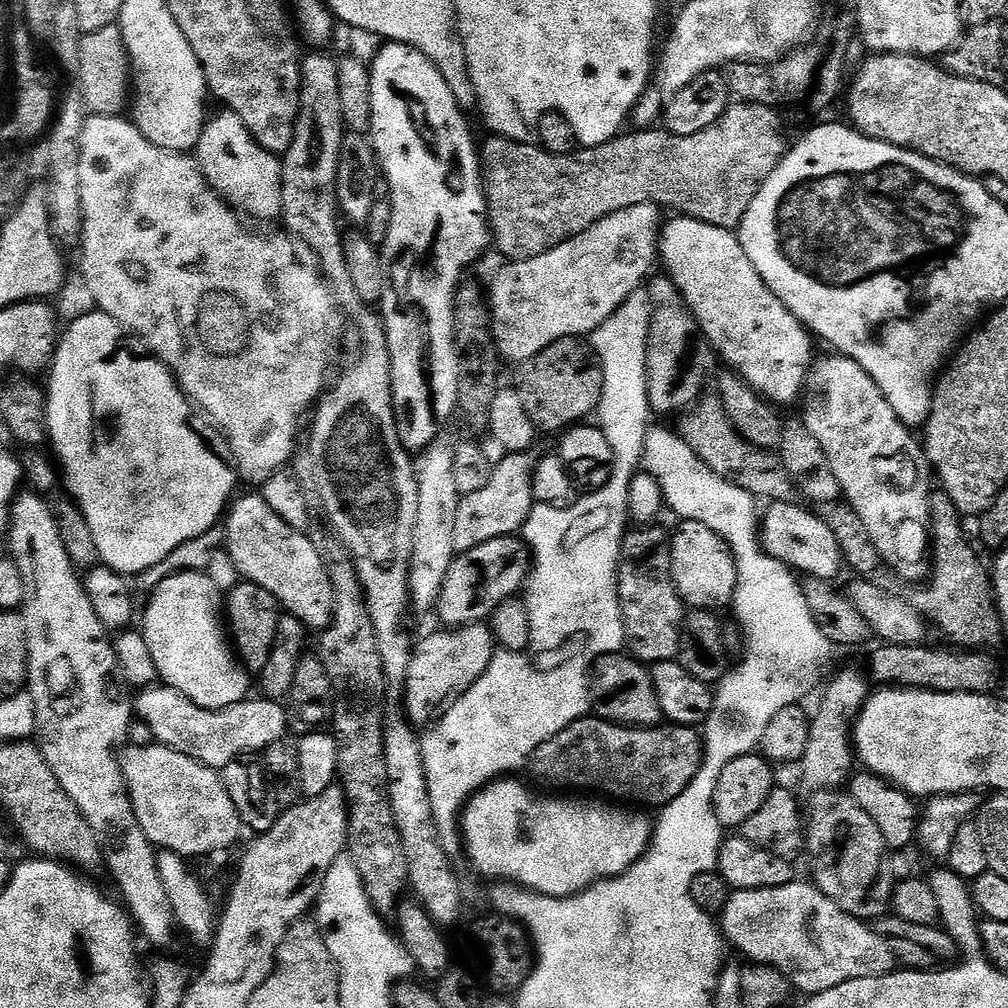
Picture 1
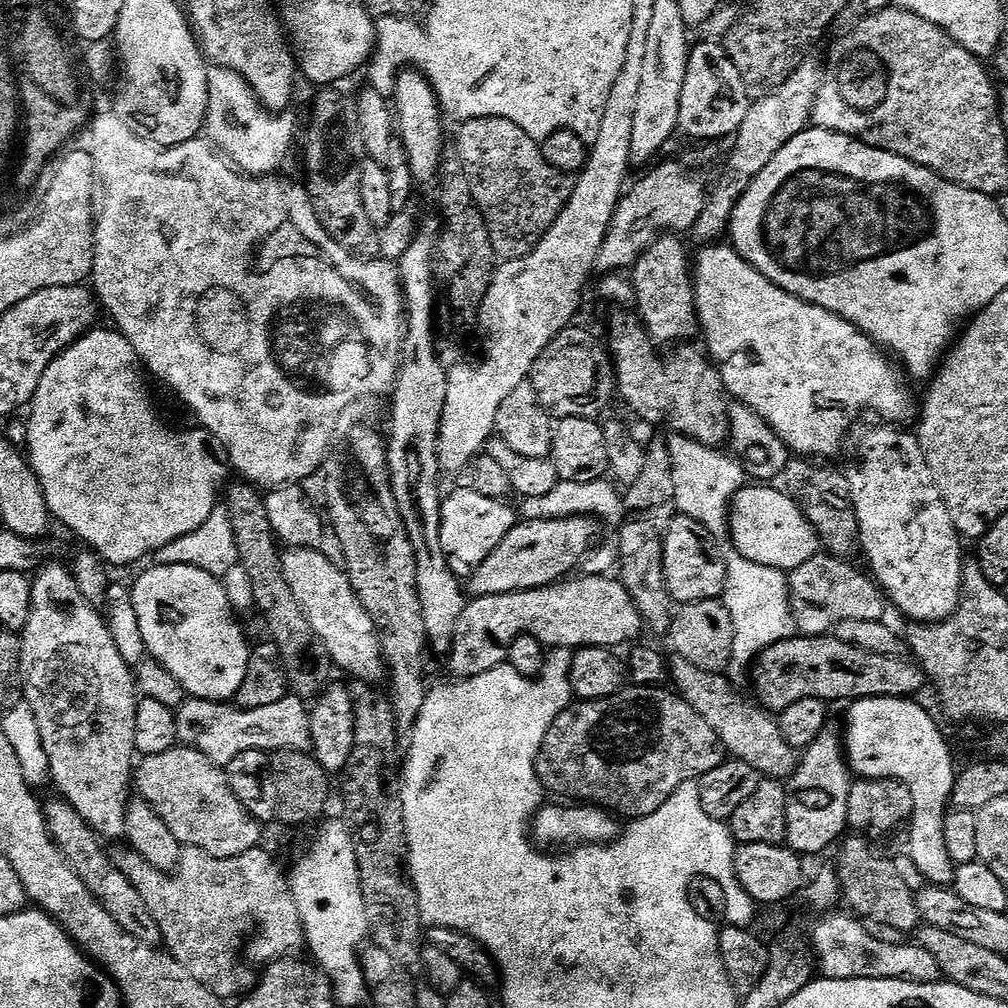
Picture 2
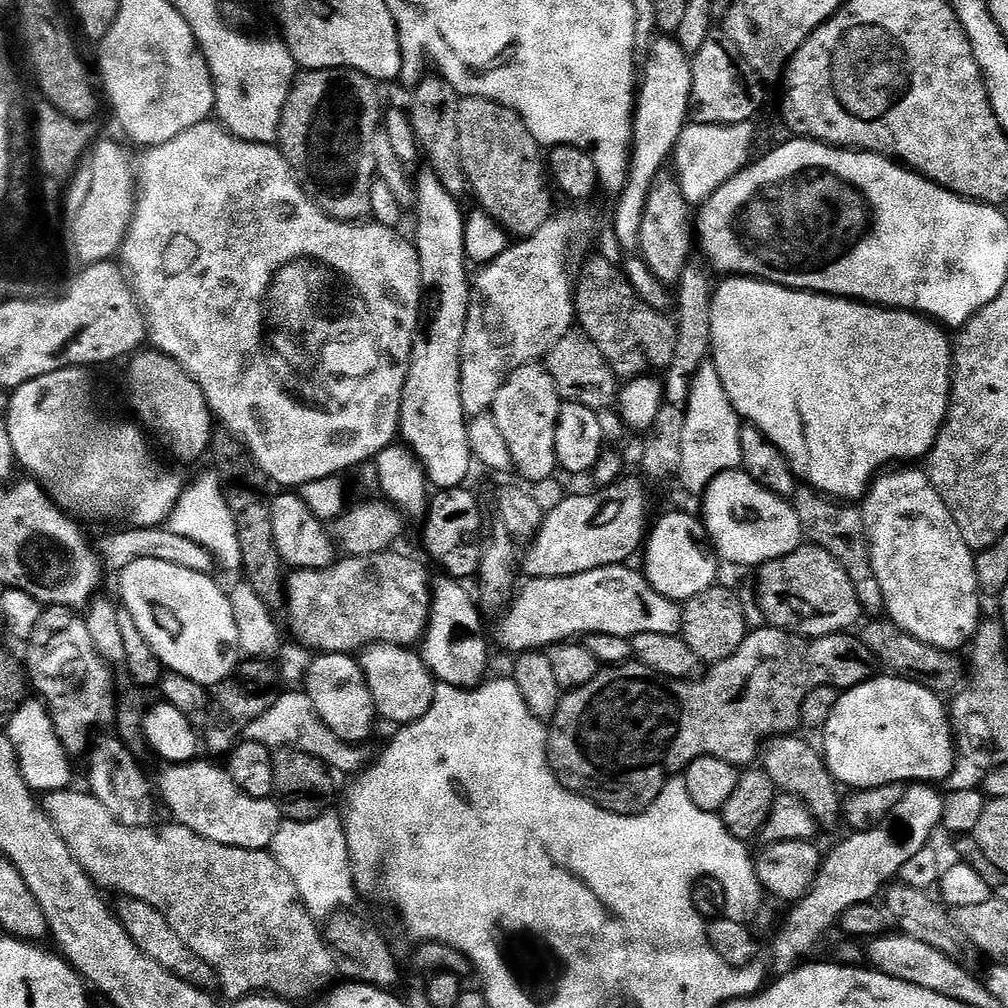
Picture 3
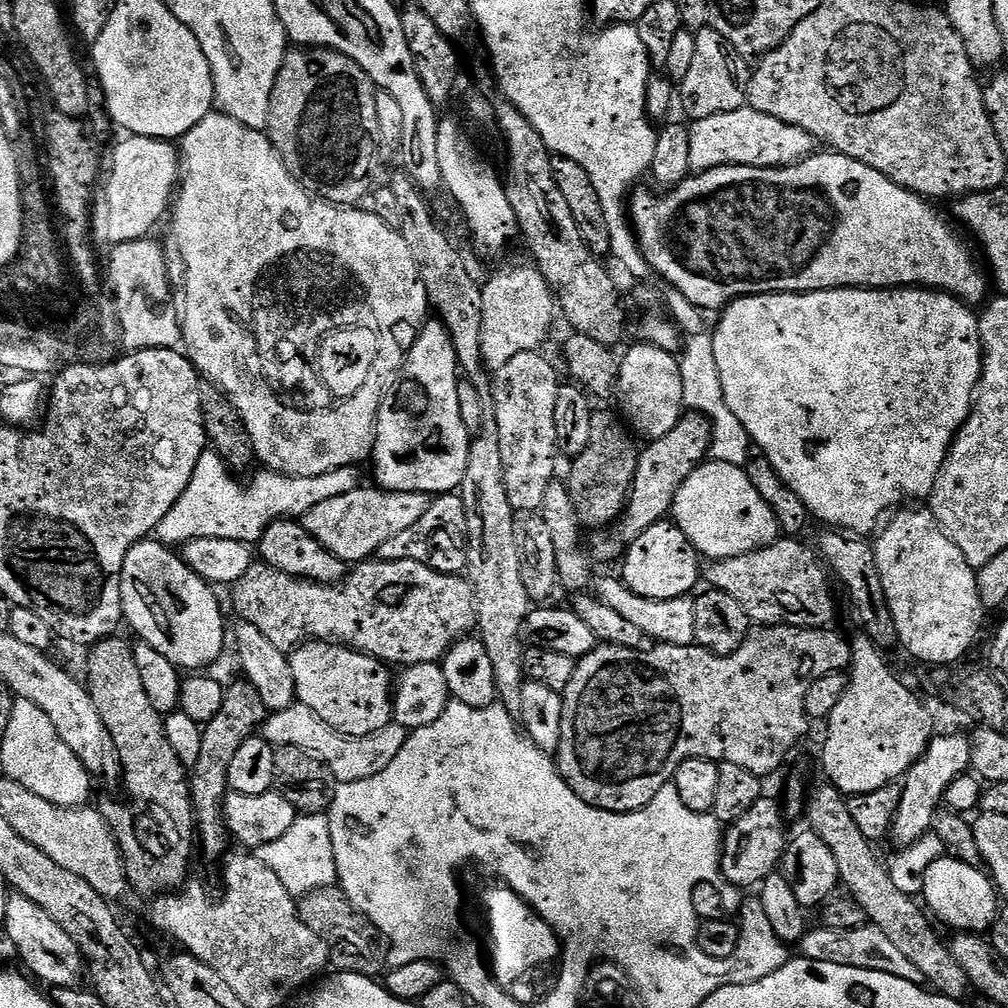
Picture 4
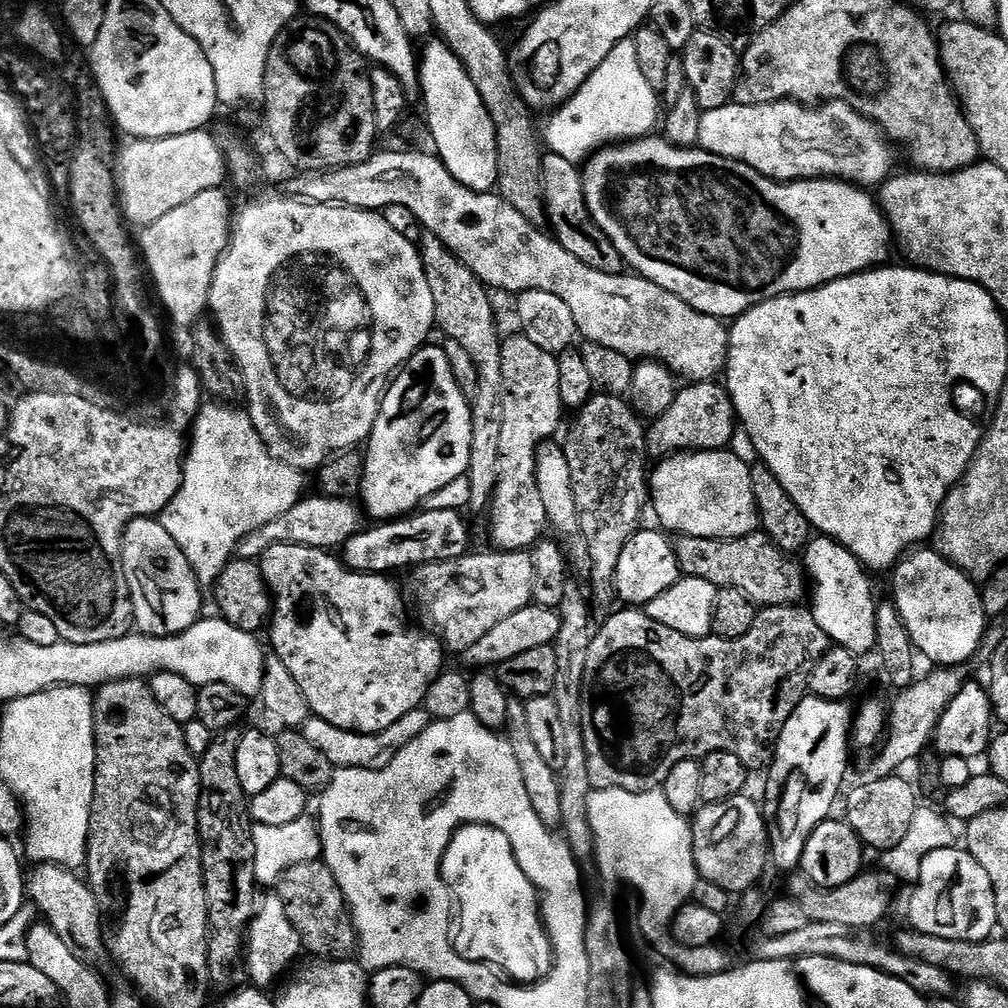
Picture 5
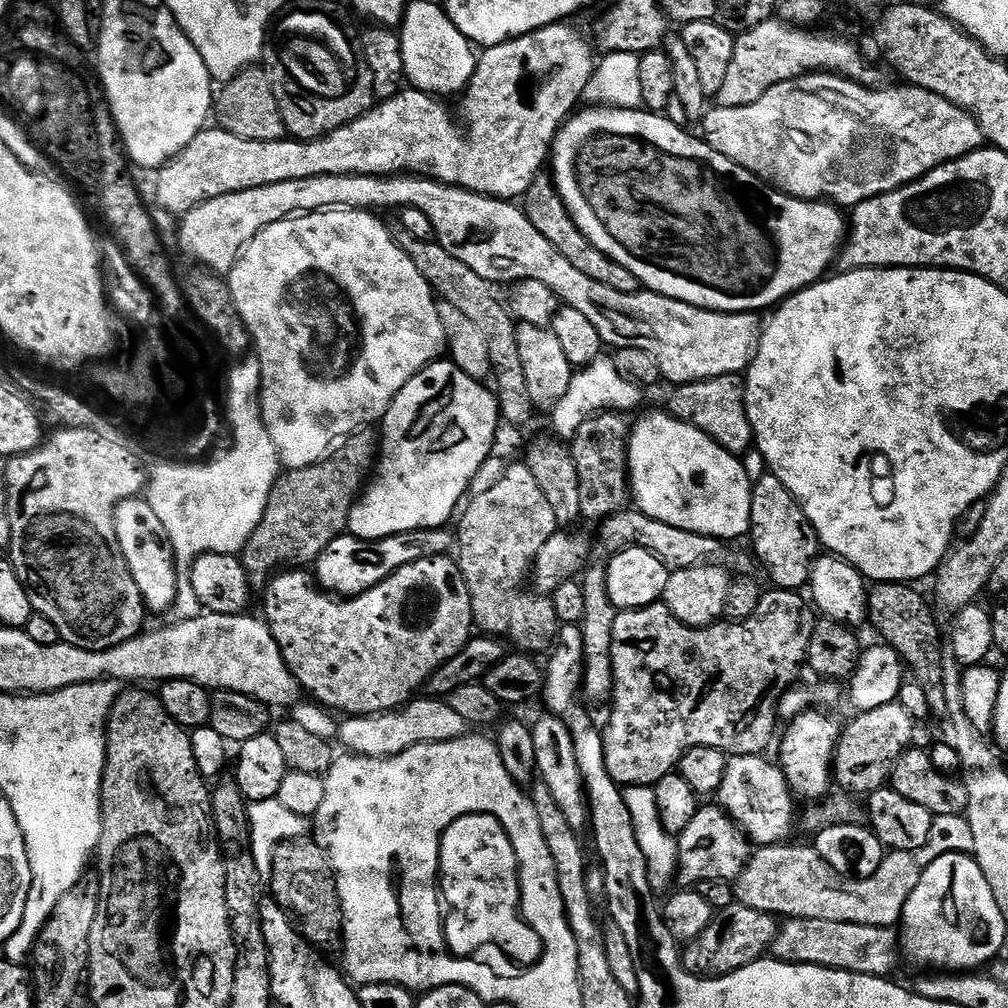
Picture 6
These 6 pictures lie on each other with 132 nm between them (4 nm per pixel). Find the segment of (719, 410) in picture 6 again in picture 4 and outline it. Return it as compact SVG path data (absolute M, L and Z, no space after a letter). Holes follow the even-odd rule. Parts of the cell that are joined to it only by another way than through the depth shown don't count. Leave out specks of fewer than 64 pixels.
M688 410L668 434L645 443L640 448L638 470L632 483L632 493L628 496L628 504L624 508L624 515L615 526L600 534L605 536L598 537L596 545L590 548L591 555L597 561L619 561L639 536L646 534L650 526L661 523L671 513L676 491L682 486L682 482L686 482L686 478L690 478L690 474L709 459L711 440L711 421L700 412Z

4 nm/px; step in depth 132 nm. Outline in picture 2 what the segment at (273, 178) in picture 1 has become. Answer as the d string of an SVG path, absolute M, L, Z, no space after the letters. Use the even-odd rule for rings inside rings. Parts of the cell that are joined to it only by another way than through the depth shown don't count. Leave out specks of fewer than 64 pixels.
M215 66L208 70L208 118L206 136L213 148L233 168L250 176L270 176L279 173L284 159L292 152L292 135L296 120L291 111L273 114L261 108L252 87L236 72Z

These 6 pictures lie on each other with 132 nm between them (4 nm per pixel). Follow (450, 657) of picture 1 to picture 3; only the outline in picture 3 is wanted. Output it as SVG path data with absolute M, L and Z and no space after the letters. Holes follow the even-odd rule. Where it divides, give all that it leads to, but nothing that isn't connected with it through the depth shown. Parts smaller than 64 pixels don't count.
M627 563L614 566L602 566L598 570L586 570L573 576L558 578L535 578L527 581L528 585L521 587L513 595L506 611L499 617L496 624L496 640L511 654L546 650L551 644L562 644L575 641L577 638L593 636L594 634L614 634L615 636L633 637L638 634L681 635L683 607L677 601L666 598L650 586L643 571L636 572Z

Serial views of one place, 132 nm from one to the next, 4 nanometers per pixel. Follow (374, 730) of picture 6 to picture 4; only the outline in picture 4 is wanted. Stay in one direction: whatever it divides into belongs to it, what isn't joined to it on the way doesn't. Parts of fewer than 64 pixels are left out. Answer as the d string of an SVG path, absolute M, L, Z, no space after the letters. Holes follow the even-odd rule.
M299 702L291 704L286 710L271 713L262 729L264 739L269 740L273 748L298 746L298 750L306 750L311 756L317 756L332 771L334 779L342 784L362 782L362 778L374 778L374 774L382 774L382 770L394 762L398 750L406 746L408 734L409 729L393 722L374 734L347 736L334 730L334 726L326 726L326 722L322 722L322 718L318 718L310 706Z

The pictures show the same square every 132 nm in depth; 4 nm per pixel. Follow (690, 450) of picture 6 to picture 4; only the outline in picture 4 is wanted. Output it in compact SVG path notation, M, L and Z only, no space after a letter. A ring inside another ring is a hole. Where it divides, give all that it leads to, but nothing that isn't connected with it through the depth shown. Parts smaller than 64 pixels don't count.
M724 461L705 462L682 482L676 491L670 516L701 557L709 561L750 554L770 546L782 536L774 510L770 510L766 498L754 490L754 482L750 482L747 471Z

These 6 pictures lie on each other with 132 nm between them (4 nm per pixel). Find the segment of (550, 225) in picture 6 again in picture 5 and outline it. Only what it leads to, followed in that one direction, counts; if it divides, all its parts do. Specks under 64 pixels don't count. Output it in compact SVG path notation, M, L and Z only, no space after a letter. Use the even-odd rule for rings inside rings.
M545 151L542 155L542 178L544 179L544 206L546 209L546 220L550 227L551 235L562 247L578 262L586 262L594 270L602 274L621 275L625 271L624 259L618 254L614 242L606 238L606 234L594 222L594 218L586 203L584 193L584 173L574 162L566 162L562 154L554 154Z

